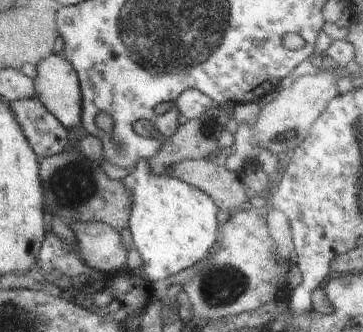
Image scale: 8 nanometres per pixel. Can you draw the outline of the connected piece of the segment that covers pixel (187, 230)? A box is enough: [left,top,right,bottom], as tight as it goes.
[122,160,220,282]

